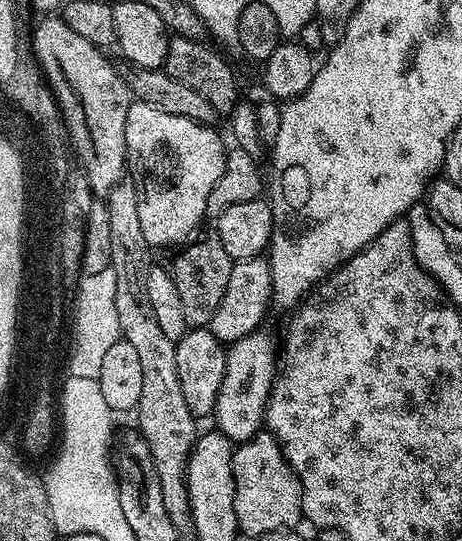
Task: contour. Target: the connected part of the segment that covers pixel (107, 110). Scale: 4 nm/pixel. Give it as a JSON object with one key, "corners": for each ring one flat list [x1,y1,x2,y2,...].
{"corners":[[60,17,39,18,37,22,33,24,32,38,33,54,35,57,37,57,38,64,42,66,43,75,45,75,47,80,54,85,57,85,57,83,63,79,63,81,66,82,72,90,74,90,74,95,76,98,78,98,79,105,82,106,82,109,80,109,80,118,90,119,90,135,94,135,94,143,89,143,87,147,84,148,84,154,86,154,86,169,84,169,84,179,94,179,94,183,91,187,98,187,98,197,105,197,110,194,113,187,119,186,119,184,123,182,122,174,125,176,128,171,128,164,126,162,126,122,128,121,128,109,130,108,130,104,132,102,132,96,130,94,130,90,128,89,128,85,120,77,117,66,115,66,113,62,110,64,109,61,106,60,107,52,103,50,103,48,92,45,92,41,88,41,85,39,85,37,80,37,80,33,75,33,72,29,68,29,68,25]]}

